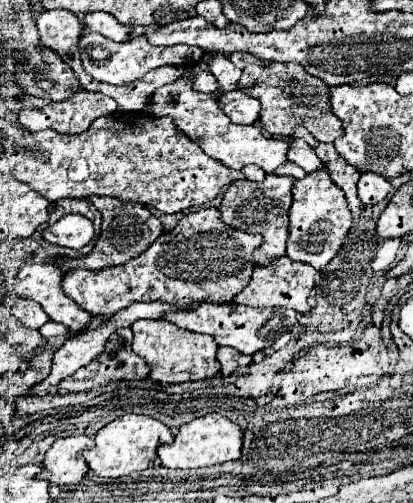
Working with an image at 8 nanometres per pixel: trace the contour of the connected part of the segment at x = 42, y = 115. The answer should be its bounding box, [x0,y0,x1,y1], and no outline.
[18,88,116,134]

